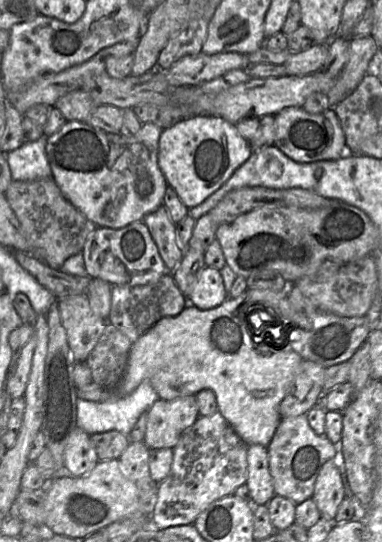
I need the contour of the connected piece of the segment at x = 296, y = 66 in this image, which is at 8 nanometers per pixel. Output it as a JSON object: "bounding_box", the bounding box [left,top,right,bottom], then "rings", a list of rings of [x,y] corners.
{"bounding_box":[283,44,328,76],"rings":[[[313,44],[302,51],[292,52],[283,64],[286,76],[305,76],[323,68],[328,57],[328,45]]]}

